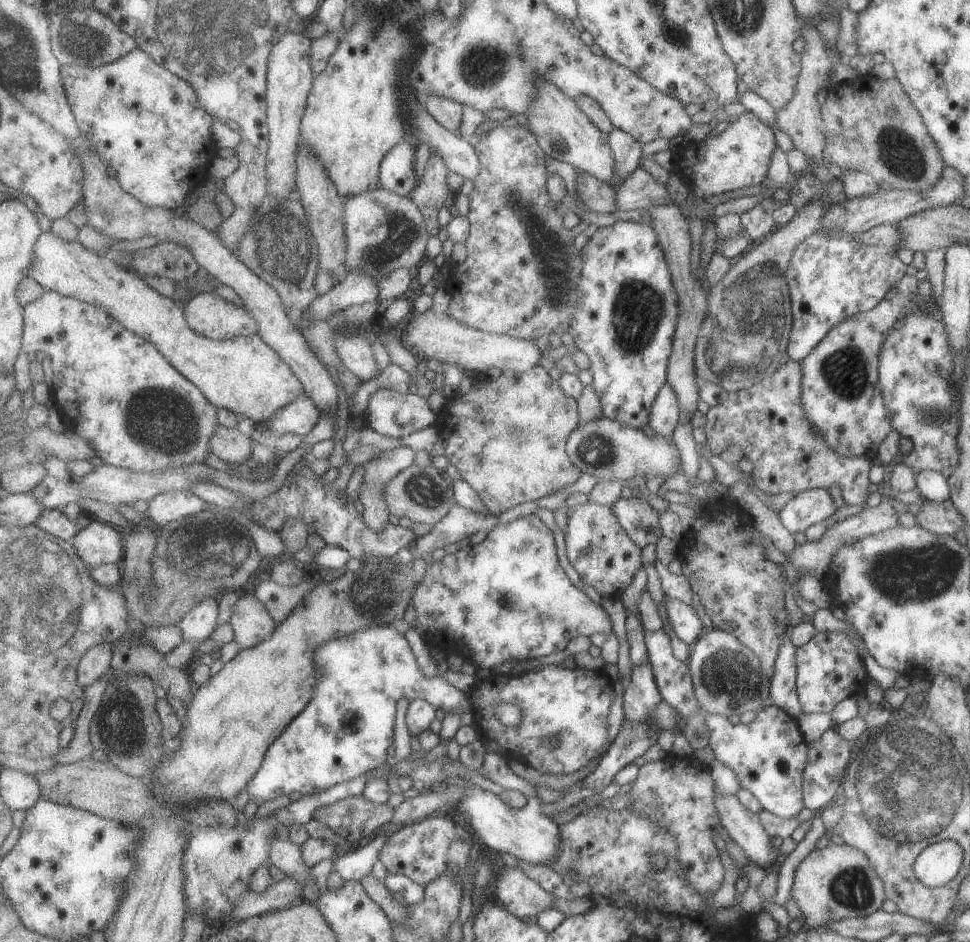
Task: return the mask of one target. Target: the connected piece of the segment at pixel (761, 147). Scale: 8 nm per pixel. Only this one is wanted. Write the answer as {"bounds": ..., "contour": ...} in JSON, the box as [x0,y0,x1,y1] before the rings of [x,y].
{"bounds":[676,112,777,200],"contour":[[[746,112],[738,117],[732,125],[728,125],[720,132],[706,137],[700,142],[692,154],[690,146],[684,152],[680,147],[680,162],[676,172],[682,176],[684,182],[690,182],[690,200],[705,200],[736,189],[746,189],[750,186],[762,185],[771,164],[772,154],[776,151],[777,143],[773,130],[761,122],[752,112]]]}

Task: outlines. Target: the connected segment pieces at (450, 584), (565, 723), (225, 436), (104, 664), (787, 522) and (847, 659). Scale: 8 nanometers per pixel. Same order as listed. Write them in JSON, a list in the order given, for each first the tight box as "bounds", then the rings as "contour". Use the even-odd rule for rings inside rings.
[{"bounds":[413,515,620,669],"contour":[[[529,515],[508,525],[497,526],[485,542],[470,544],[456,554],[434,561],[429,568],[413,602],[419,613],[417,630],[433,646],[458,652],[479,669],[493,669],[527,659],[544,660],[554,652],[562,654],[580,636],[602,634],[606,641],[601,656],[606,664],[618,663],[620,644],[612,630],[610,616],[566,574],[558,556],[556,536],[542,518]]]},{"bounds":[472,660,614,775],"contour":[[[562,660],[558,665],[543,665],[540,670],[533,669],[523,674],[512,676],[498,676],[496,680],[484,680],[472,694],[479,699],[480,707],[476,707],[477,722],[482,726],[481,735],[497,742],[510,758],[522,758],[525,763],[535,767],[542,773],[555,773],[556,775],[570,775],[586,768],[595,756],[598,756],[606,746],[606,718],[608,708],[614,700],[614,690],[610,678],[604,674],[603,669],[587,670],[576,667],[573,670],[566,668]],[[501,702],[515,703],[525,711],[526,719],[521,726],[505,726],[498,718],[495,707]],[[553,738],[561,738],[561,746],[553,746]]]},{"bounds":[212,426,254,465],"contour":[[[220,426],[212,438],[213,452],[230,465],[244,465],[254,453],[253,438],[240,428],[226,429]]]},{"bounds":[79,643,115,688],"contour":[[[112,643],[96,646],[79,665],[79,682],[86,688],[90,687],[104,673],[113,668],[115,648]]]},{"bounds":[778,489,837,533],"contour":[[[809,489],[794,496],[778,516],[790,533],[804,533],[810,526],[832,516],[837,509],[828,489]]]},{"bounds":[795,632,870,714],"contour":[[[817,632],[812,640],[797,648],[795,656],[797,696],[804,714],[831,713],[840,702],[866,690],[870,682],[852,636],[844,632]]]}]

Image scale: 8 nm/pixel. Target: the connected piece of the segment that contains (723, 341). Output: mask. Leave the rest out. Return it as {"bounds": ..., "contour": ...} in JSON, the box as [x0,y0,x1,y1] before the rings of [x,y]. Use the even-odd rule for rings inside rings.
{"bounds":[694,202,825,391],"contour":[[[812,202],[803,207],[788,225],[779,226],[762,240],[755,242],[748,252],[733,262],[730,271],[716,284],[707,288],[707,310],[694,352],[694,367],[698,381],[714,382],[722,390],[740,391],[770,377],[786,358],[789,337],[793,328],[791,296],[785,280],[796,246],[823,226],[825,211],[821,203]]]}

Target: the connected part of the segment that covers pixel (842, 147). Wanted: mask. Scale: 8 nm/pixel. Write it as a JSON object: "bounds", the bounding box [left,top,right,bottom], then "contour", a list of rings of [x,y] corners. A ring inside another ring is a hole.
{"bounds":[821,74,946,191],"contour":[[[869,74],[860,76],[856,82],[834,86],[828,90],[828,98],[821,105],[821,116],[825,125],[823,160],[838,165],[843,172],[854,170],[870,174],[884,191],[922,191],[941,178],[946,165],[940,150],[897,79],[879,80]]]}

